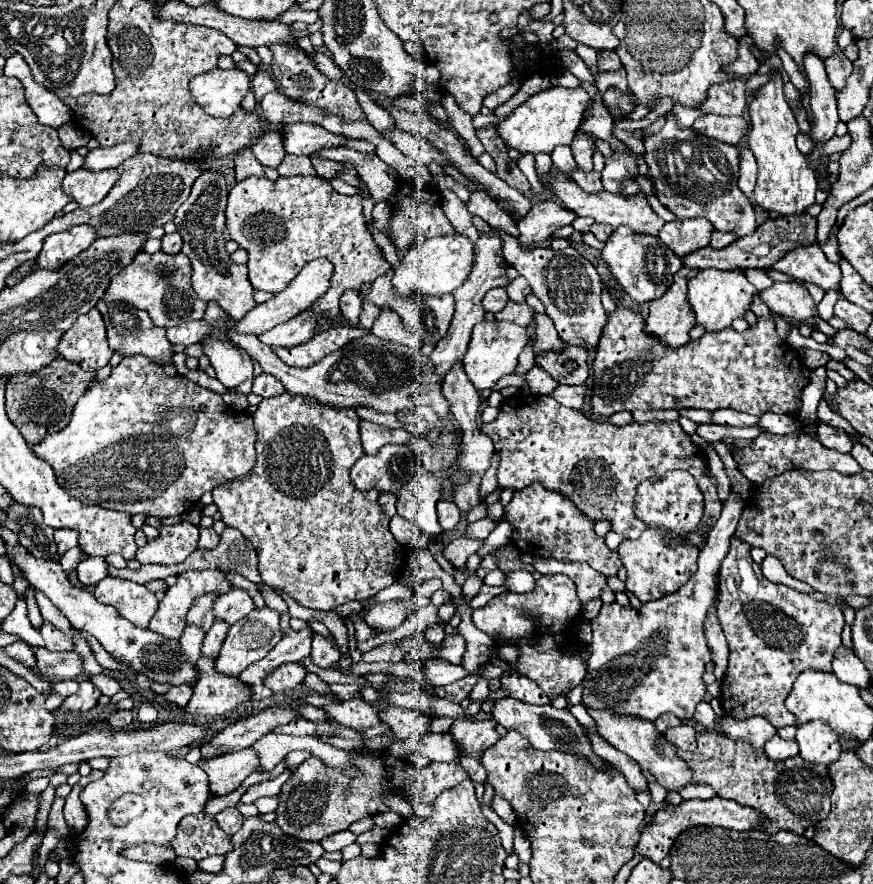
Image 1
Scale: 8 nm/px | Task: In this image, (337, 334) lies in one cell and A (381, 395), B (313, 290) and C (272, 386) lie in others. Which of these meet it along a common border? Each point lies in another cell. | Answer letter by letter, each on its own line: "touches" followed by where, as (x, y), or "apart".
A: touches (320, 359)
B: apart
C: apart

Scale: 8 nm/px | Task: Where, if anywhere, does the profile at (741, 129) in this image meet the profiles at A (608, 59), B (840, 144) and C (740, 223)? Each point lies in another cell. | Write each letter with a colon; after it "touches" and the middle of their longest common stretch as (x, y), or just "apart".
A: apart
B: apart
C: touches (713, 139)

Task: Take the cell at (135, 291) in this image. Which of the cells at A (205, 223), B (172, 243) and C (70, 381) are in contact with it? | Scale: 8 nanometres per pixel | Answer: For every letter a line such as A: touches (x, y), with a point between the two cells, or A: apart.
A: touches (191, 276)
B: touches (170, 253)
C: apart

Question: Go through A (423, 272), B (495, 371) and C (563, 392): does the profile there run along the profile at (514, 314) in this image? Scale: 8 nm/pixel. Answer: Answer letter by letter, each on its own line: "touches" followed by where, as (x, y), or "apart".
A: apart
B: touches (510, 322)
C: apart

